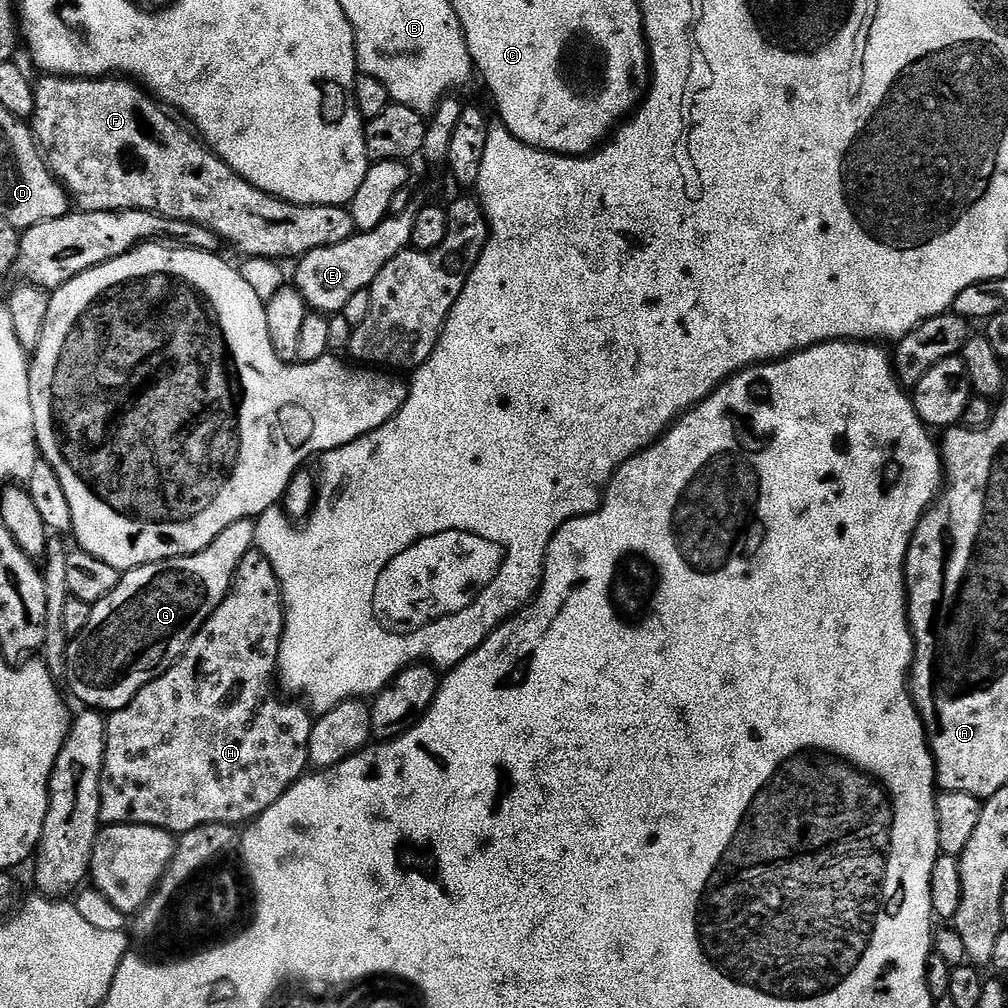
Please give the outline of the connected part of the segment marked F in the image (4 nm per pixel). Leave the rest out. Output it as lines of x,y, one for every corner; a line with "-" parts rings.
44,74
39,77
35,81
34,89
36,92
36,107
32,111
32,115
30,117
30,127
32,130
33,137
44,157
45,160
48,161
48,167
52,170
52,175
56,177
57,180
60,181
61,184
64,185
66,191
68,191
69,197
74,201
75,207
77,209
86,211
86,212
125,212
126,210
142,210
143,212
152,212
156,216
165,216
166,218
174,218
175,220
185,220
186,222
194,222
198,226
206,226
212,231
215,236
219,236
221,241
225,245
233,244
234,247
237,248
241,253
239,254
241,257
247,258
249,256
261,256
262,258
266,258
267,260
275,260
277,262
285,262
284,260
288,260
293,256
293,258
299,258
304,256
310,250
318,250
319,248
325,248
326,246
338,246
338,242
346,242
352,236
356,235
358,229
356,227
356,223
352,218
351,211
347,207
341,206
339,204
291,204
288,200
280,200
277,196
271,196
270,194
266,194
262,190
258,190
255,186
253,186
250,182
246,182
243,180
241,176
237,174
234,170
230,170
230,166
226,166
226,162
222,162
222,158
218,158
216,153
212,151
211,148
208,147
207,144
204,143
203,139
199,135
193,134
187,127
183,128
182,125
179,124
176,120
171,120
170,117
167,116
169,113
165,111
163,107
139,83
133,82
128,78
69,78
67,76
54,76
51,74

